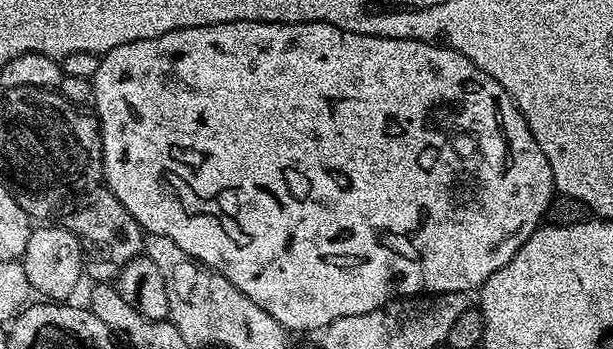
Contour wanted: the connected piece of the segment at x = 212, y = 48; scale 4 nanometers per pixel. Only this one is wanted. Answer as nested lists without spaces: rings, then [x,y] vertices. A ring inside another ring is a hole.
[[[235,21],[235,22],[234,22],[234,23],[216,23],[216,24],[215,24],[215,25],[207,25],[207,26],[206,26],[206,27],[180,27],[180,28],[179,28],[179,29],[175,29],[175,30],[174,30],[174,31],[172,31],[172,32],[171,32],[171,33],[163,33],[163,34],[162,34],[162,35],[156,35],[156,36],[155,36],[155,37],[151,37],[151,38],[150,38],[150,39],[136,39],[136,40],[135,40],[135,41],[131,41],[131,42],[130,42],[130,43],[124,43],[124,44],[123,44],[123,45],[119,45],[119,46],[118,46],[118,47],[116,47],[116,48],[115,48],[115,49],[111,49],[111,50],[110,50],[110,51],[107,51],[107,52],[105,52],[105,54],[104,54],[104,55],[102,55],[102,56],[101,56],[101,64],[100,64],[100,65],[99,65],[99,69],[98,69],[98,70],[97,70],[97,72],[96,72],[96,73],[95,73],[95,77],[94,77],[94,78],[93,78],[93,79],[92,79],[92,81],[93,81],[93,101],[92,101],[92,106],[93,106],[93,107],[94,107],[94,108],[95,108],[95,114],[96,114],[96,117],[97,117],[97,122],[98,122],[98,123],[100,123],[100,125],[101,125],[101,173],[102,173],[102,176],[103,176],[103,183],[104,183],[104,186],[105,186],[105,187],[106,187],[106,188],[107,188],[107,190],[109,190],[109,192],[111,192],[111,193],[112,193],[112,195],[114,195],[114,196],[115,196],[115,197],[119,197],[119,201],[120,201],[120,202],[121,202],[121,204],[122,204],[122,205],[123,205],[123,209],[127,209],[127,213],[131,213],[131,217],[135,217],[135,221],[136,221],[136,222],[137,222],[137,223],[138,223],[138,224],[139,224],[139,226],[140,226],[140,227],[141,227],[141,230],[142,230],[142,232],[145,232],[145,233],[148,233],[148,234],[150,234],[150,235],[166,235],[166,236],[167,236],[167,237],[171,237],[171,241],[175,241],[175,245],[179,245],[179,249],[183,249],[183,253],[187,253],[187,254],[188,254],[188,255],[190,255],[190,257],[191,257],[191,258],[192,258],[192,259],[197,259],[197,260],[198,260],[198,261],[200,261],[200,263],[203,263],[203,264],[205,264],[205,266],[206,266],[206,267],[210,267],[210,268],[211,268],[211,270],[213,270],[213,271],[218,271],[218,273],[220,273],[220,275],[222,275],[222,276],[223,276],[223,277],[227,277],[227,281],[231,281],[231,285],[235,285],[235,289],[239,289],[239,293],[243,293],[243,294],[244,294],[244,295],[246,295],[246,296],[247,296],[247,297],[251,297],[251,301],[255,301],[255,305],[259,305],[259,309],[263,309],[263,310],[264,310],[264,311],[266,311],[266,312],[267,312],[267,313],[271,313],[271,317],[275,317],[275,321],[279,321],[279,325],[283,325],[283,326],[284,326],[284,327],[285,327],[285,330],[286,330],[286,331],[288,331],[288,332],[290,332],[290,333],[296,333],[296,331],[317,331],[317,330],[319,330],[319,329],[320,329],[320,327],[321,327],[321,330],[322,330],[322,329],[328,329],[328,328],[329,328],[329,327],[330,327],[330,325],[332,325],[332,323],[333,323],[333,322],[334,322],[334,321],[336,321],[336,319],[339,319],[339,318],[354,318],[354,317],[356,317],[356,315],[358,315],[358,314],[359,314],[359,313],[371,313],[371,309],[379,309],[379,308],[380,308],[380,307],[381,307],[381,306],[383,306],[383,304],[384,304],[384,303],[390,303],[390,301],[391,301],[391,300],[393,300],[393,299],[400,299],[400,298],[402,298],[402,297],[417,297],[417,296],[420,296],[420,295],[421,295],[421,294],[422,294],[422,293],[424,293],[424,294],[425,294],[425,295],[426,295],[426,296],[430,296],[430,295],[442,295],[442,294],[443,294],[443,293],[455,293],[455,292],[456,292],[456,291],[463,291],[463,292],[466,292],[466,293],[473,293],[473,292],[476,292],[476,291],[477,291],[477,290],[478,290],[478,289],[479,289],[479,288],[480,288],[480,287],[482,287],[482,286],[483,286],[483,285],[484,285],[484,283],[485,283],[485,282],[486,282],[486,281],[487,281],[487,277],[491,277],[491,273],[495,273],[495,269],[503,269],[503,265],[507,265],[507,261],[511,261],[511,257],[515,257],[515,253],[516,253],[516,252],[517,252],[517,250],[518,250],[518,249],[520,249],[520,247],[522,247],[522,246],[523,246],[523,245],[524,245],[524,244],[525,244],[525,242],[526,242],[526,241],[527,241],[527,237],[531,237],[531,233],[532,233],[532,232],[533,232],[533,231],[536,231],[536,230],[537,230],[537,228],[538,228],[538,227],[540,227],[540,226],[542,226],[542,223],[543,223],[543,220],[544,220],[544,219],[545,219],[545,211],[546,211],[546,209],[548,209],[548,208],[549,208],[549,203],[550,203],[550,202],[551,202],[551,201],[552,201],[552,199],[553,199],[553,196],[554,196],[554,194],[555,194],[555,188],[554,188],[554,185],[553,185],[553,174],[552,174],[552,173],[551,173],[551,165],[547,165],[547,157],[543,157],[543,149],[539,149],[539,145],[538,145],[538,144],[537,144],[537,142],[536,142],[536,141],[535,141],[535,137],[531,137],[531,129],[527,129],[527,121],[526,121],[526,120],[525,120],[525,118],[524,118],[524,117],[523,117],[523,116],[521,116],[521,114],[520,114],[520,113],[519,113],[519,109],[518,109],[518,108],[517,108],[517,107],[516,107],[516,105],[515,105],[515,104],[513,104],[513,102],[512,102],[512,101],[511,101],[511,97],[510,97],[510,96],[509,96],[509,95],[508,95],[508,93],[506,93],[506,91],[505,91],[505,90],[504,90],[504,89],[503,89],[503,85],[499,85],[499,81],[495,81],[495,80],[494,80],[494,79],[493,79],[493,78],[491,78],[491,76],[489,76],[489,75],[488,75],[488,74],[487,74],[487,73],[483,73],[483,69],[479,69],[479,68],[478,68],[478,67],[477,67],[477,66],[476,66],[476,65],[474,65],[474,63],[472,63],[472,61],[470,61],[470,60],[469,60],[469,59],[468,59],[468,58],[467,58],[467,57],[463,57],[463,53],[459,53],[459,52],[458,52],[458,51],[455,51],[455,50],[453,50],[453,48],[452,48],[452,47],[450,47],[450,46],[448,46],[448,45],[438,45],[438,44],[437,44],[437,43],[436,43],[436,42],[433,42],[433,41],[426,41],[426,40],[424,40],[424,39],[388,39],[388,38],[387,38],[387,37],[379,37],[379,36],[378,36],[378,35],[364,35],[364,34],[363,34],[363,33],[359,33],[359,32],[358,32],[358,31],[344,31],[344,30],[343,30],[343,29],[339,29],[339,28],[338,28],[338,27],[336,27],[336,26],[335,26],[335,25],[331,25],[331,24],[330,24],[330,23],[260,23],[260,22],[259,22],[259,21]]]

